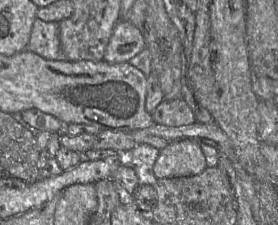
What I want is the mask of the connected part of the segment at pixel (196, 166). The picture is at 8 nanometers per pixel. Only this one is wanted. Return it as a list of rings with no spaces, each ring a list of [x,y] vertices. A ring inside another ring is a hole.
[[[183,140],[160,150],[153,170],[157,179],[163,179],[199,175],[206,168],[206,157],[200,144]]]

